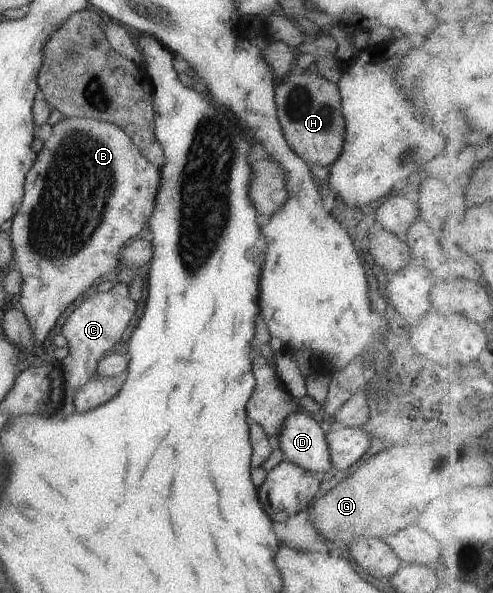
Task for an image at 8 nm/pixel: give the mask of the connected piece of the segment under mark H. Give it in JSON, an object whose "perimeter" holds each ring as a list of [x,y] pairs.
{"perimeter":[[[306,69],[299,74],[289,73],[274,86],[274,105],[285,140],[302,161],[328,167],[337,158],[344,139],[337,84]]]}

